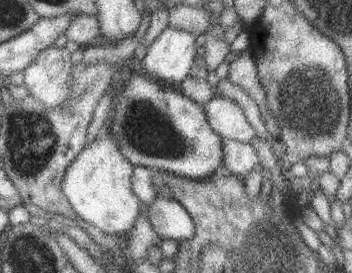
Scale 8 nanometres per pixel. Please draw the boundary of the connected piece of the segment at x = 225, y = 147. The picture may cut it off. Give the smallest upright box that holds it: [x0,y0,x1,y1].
[221,138,268,179]

